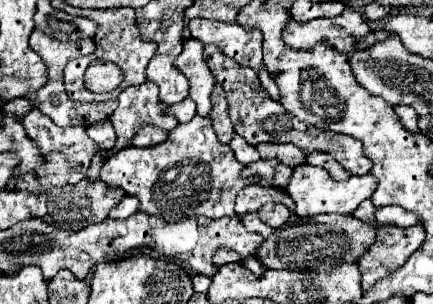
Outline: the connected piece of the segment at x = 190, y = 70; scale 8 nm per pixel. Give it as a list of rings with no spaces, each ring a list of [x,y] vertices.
[[[183,39],[183,51],[175,59],[175,67],[189,79],[191,85],[191,97],[197,103],[199,115],[209,115],[211,103],[209,95],[215,83],[215,77],[211,75],[205,59],[203,59],[203,43],[197,39]]]

